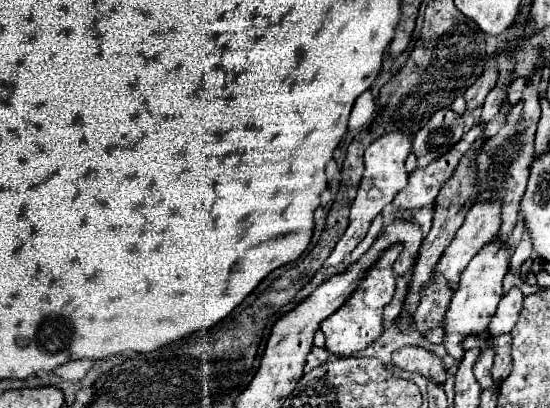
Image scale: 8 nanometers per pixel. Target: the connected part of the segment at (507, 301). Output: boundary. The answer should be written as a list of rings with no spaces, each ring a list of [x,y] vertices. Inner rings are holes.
[[[514,286],[506,296],[502,296],[496,314],[492,316],[490,324],[488,324],[488,334],[490,336],[498,336],[504,332],[510,332],[518,320],[518,312],[522,308],[522,300],[524,294],[518,286]]]

